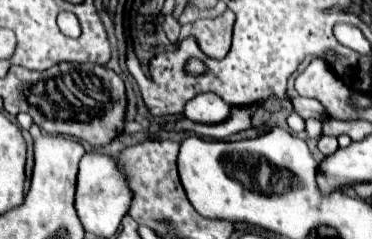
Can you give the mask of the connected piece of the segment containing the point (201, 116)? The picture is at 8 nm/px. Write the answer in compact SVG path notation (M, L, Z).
M207 92L191 98L191 102L183 108L183 114L193 122L223 122L229 116L229 110L231 106L227 106L223 98Z

